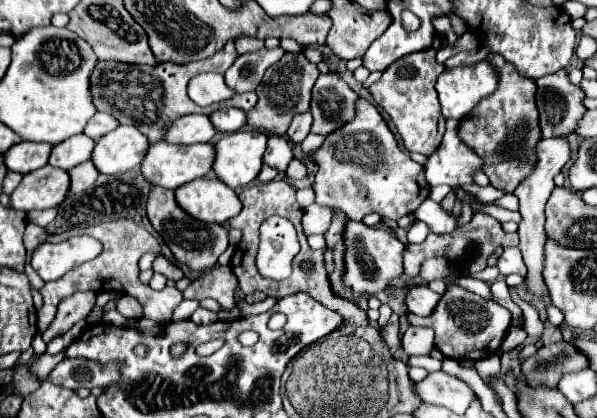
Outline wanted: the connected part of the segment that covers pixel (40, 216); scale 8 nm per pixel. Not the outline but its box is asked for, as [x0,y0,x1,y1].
[27,209,57,227]

